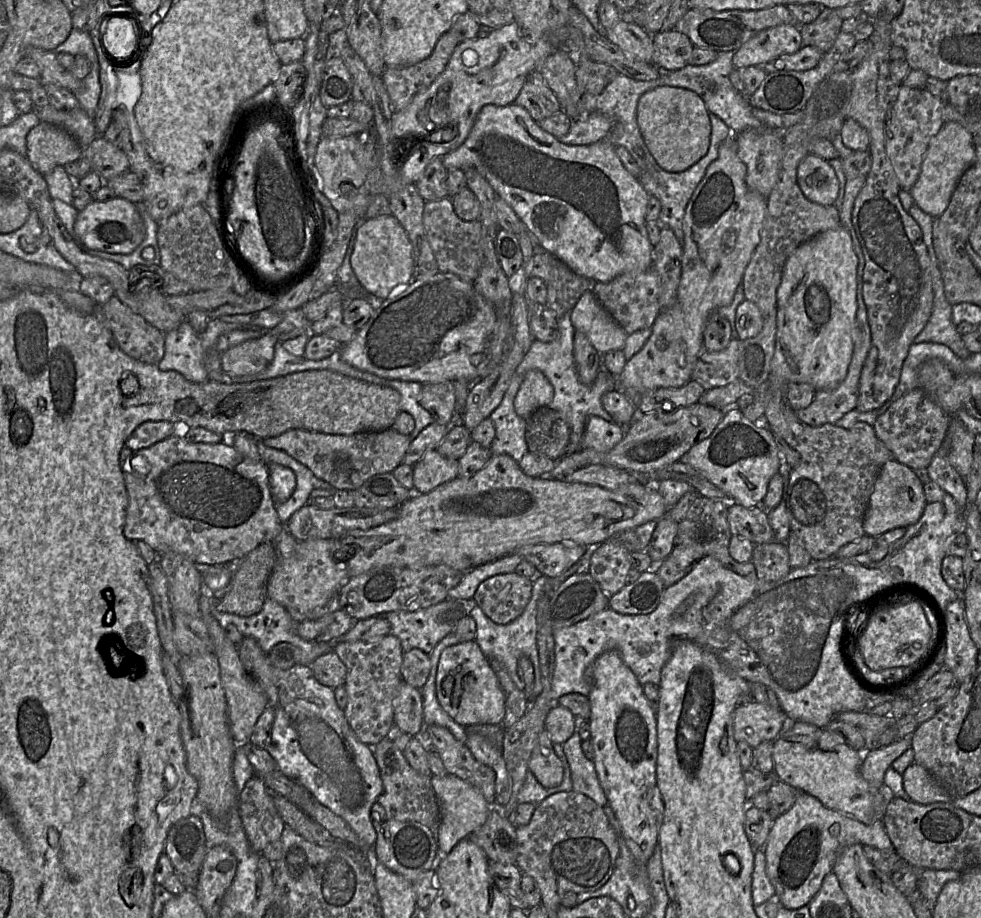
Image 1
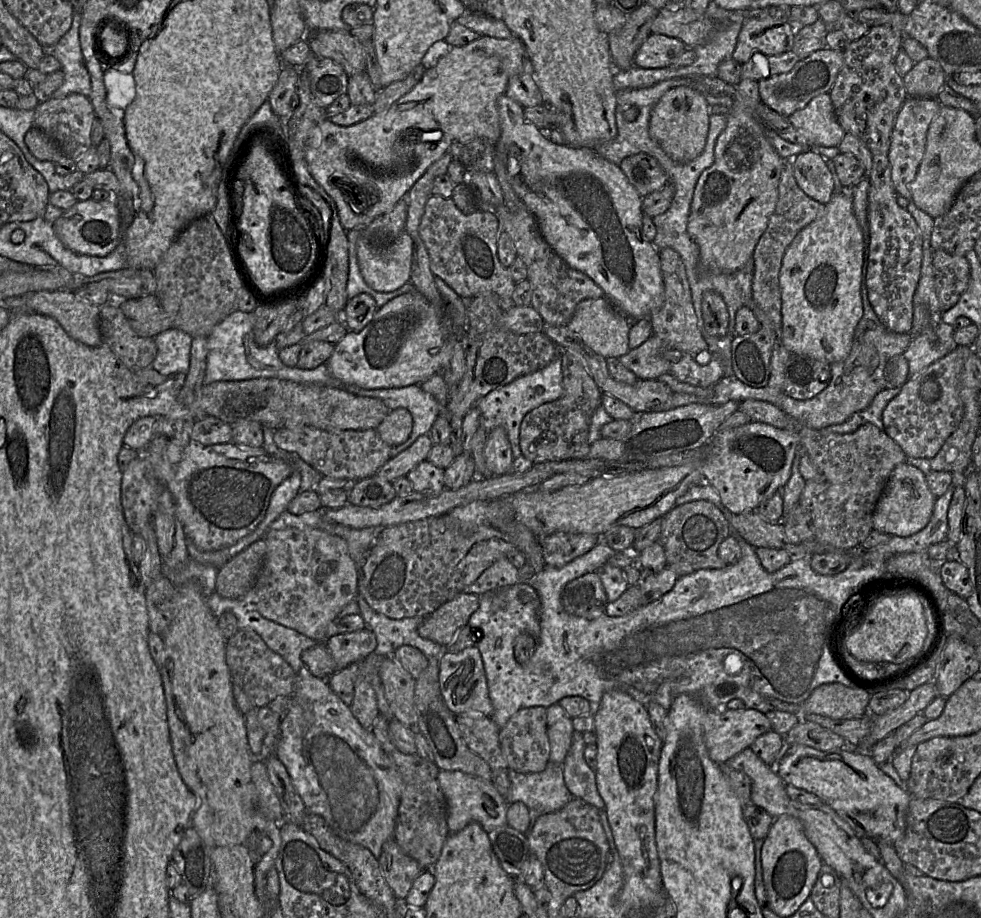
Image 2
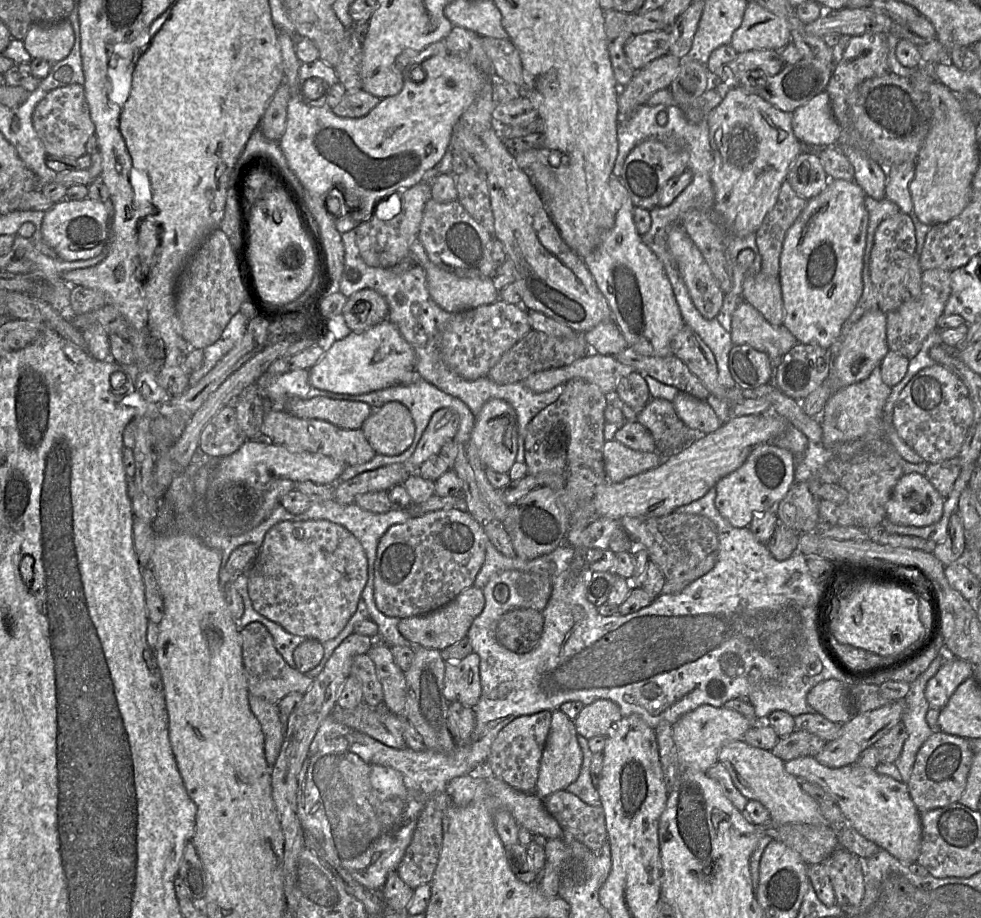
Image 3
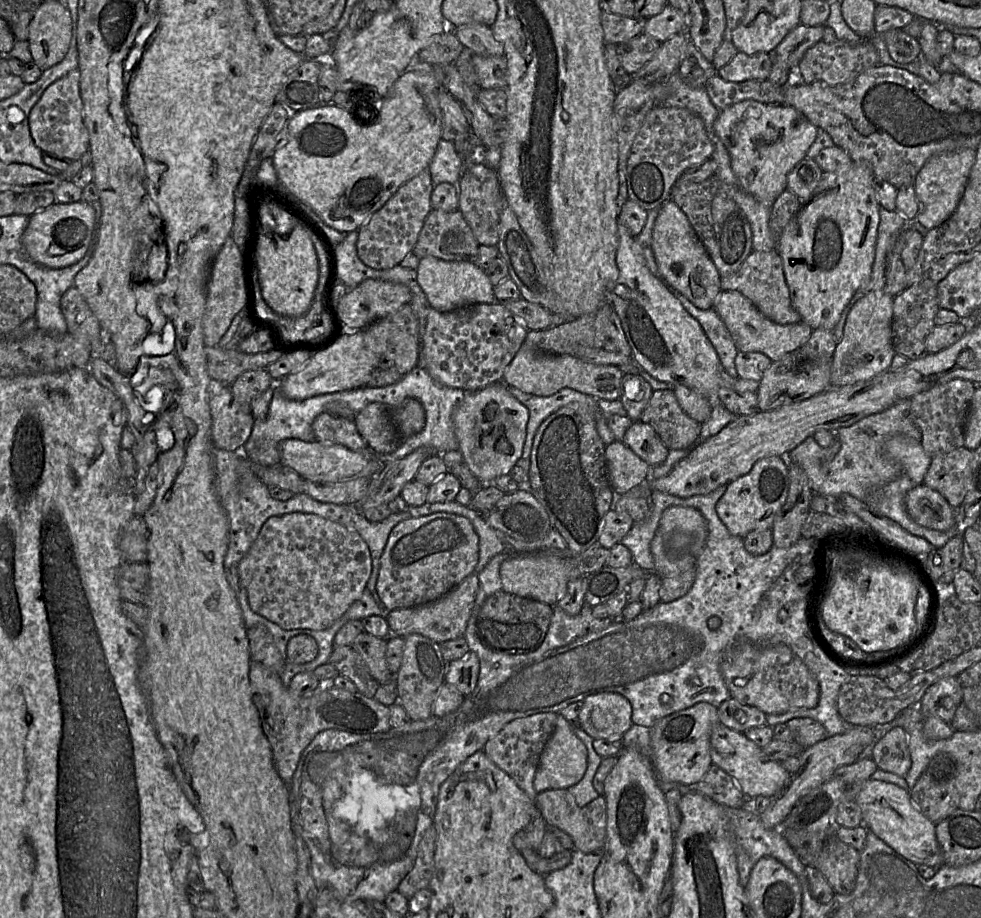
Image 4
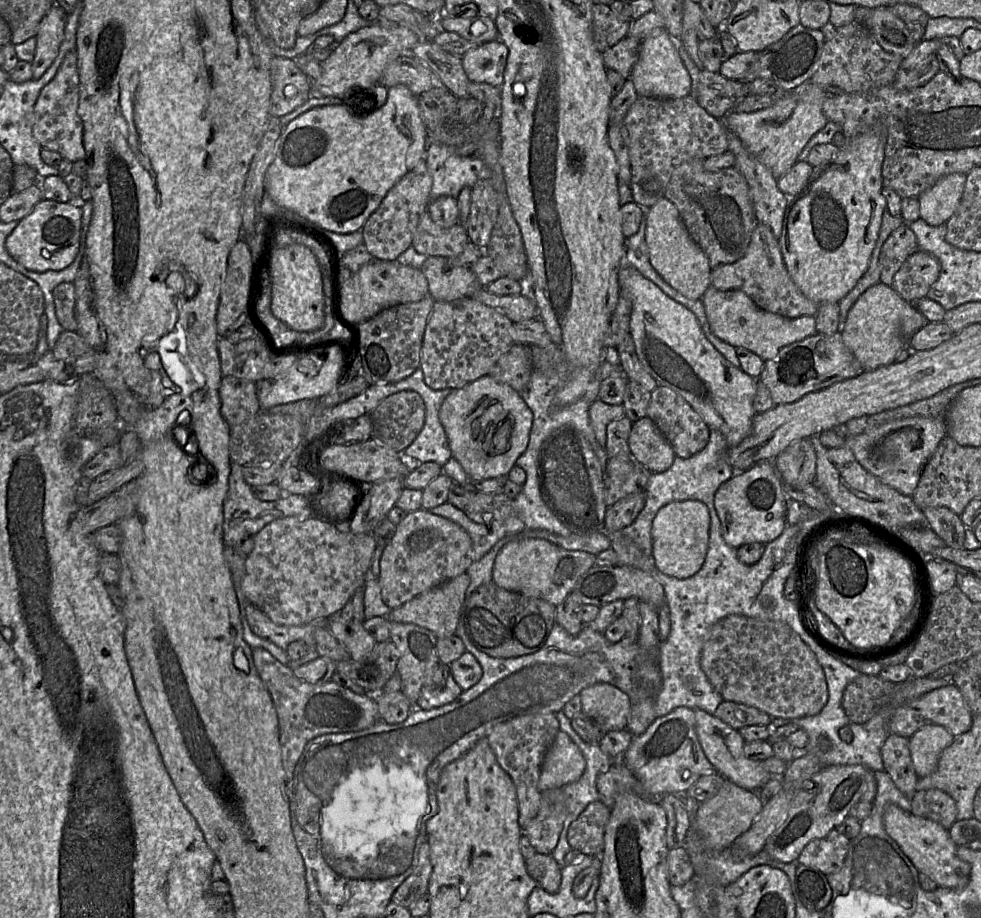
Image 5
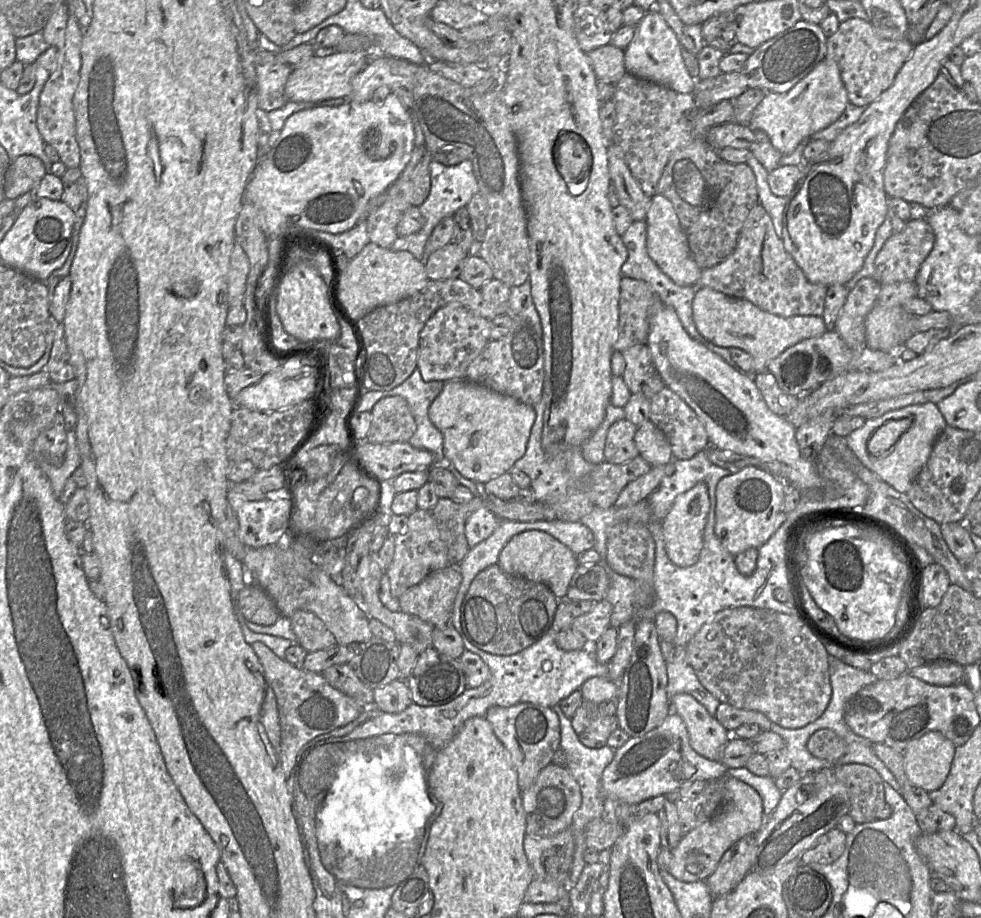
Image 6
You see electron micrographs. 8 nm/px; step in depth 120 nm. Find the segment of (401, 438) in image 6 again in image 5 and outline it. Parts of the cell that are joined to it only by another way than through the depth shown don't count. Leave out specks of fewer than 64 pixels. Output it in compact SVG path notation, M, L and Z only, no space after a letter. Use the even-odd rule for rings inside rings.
M417 392L394 393L372 411L372 437L402 453L421 432L425 415L425 404Z

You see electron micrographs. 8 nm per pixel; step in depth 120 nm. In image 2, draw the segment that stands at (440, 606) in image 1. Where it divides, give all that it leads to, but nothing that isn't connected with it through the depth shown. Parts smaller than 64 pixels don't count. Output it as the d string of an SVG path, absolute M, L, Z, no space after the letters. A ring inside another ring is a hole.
M357 593L355 598L365 628L371 630L376 637L374 652L382 656L393 656L396 649L410 645L419 649L428 658L441 658L445 647L418 634L418 627L424 617L389 618L373 610L365 599Z

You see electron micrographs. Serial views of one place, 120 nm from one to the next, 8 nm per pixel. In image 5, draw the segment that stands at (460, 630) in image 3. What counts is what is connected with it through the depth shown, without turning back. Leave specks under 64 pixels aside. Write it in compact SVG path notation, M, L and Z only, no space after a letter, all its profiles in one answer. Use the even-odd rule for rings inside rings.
M464 572L391 610L387 619L392 622L416 624L430 630L437 638L454 635L467 598L470 582L468 572Z

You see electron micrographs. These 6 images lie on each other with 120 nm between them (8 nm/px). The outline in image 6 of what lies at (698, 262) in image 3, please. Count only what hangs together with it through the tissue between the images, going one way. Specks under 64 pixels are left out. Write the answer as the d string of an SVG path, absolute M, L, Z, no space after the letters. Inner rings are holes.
M661 194L653 196L645 222L647 224L646 246L651 259L676 284L698 287L702 269L691 254L687 236L671 201Z

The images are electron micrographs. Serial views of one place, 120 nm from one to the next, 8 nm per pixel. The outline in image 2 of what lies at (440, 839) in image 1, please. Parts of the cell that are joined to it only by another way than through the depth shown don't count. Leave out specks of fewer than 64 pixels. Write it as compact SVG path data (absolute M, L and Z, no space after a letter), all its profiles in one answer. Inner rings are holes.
M440 770L438 782L447 803L447 826L450 833L459 832L473 822L480 824L487 833L508 824L506 814L509 803L500 795L492 781L461 771Z

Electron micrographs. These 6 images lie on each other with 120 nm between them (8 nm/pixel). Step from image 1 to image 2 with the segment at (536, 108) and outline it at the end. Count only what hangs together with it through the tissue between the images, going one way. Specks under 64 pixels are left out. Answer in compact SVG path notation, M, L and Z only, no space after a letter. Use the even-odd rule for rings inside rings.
M526 57L520 72L509 78L506 93L523 107L544 105L544 100L534 78L534 68L531 60Z

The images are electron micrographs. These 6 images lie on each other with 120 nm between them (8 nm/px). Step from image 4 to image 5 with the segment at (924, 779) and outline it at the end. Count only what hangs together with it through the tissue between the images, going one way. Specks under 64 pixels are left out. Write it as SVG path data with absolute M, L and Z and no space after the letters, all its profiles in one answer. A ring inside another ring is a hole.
M938 790L916 791L910 797L911 813L935 821L946 830L957 821L957 807L954 799Z

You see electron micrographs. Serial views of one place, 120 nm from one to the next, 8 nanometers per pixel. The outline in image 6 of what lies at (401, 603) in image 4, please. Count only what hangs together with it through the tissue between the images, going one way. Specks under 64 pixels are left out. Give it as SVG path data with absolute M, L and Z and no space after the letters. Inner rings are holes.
M416 509L408 516L406 528L395 536L393 560L385 571L393 597L399 599L407 590L419 584L428 574L450 566L447 546L442 540L431 511Z

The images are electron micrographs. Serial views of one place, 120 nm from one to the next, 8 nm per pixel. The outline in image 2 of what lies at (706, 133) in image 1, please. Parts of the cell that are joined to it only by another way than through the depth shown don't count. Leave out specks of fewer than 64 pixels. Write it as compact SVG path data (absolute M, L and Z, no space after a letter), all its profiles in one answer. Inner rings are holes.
M688 86L667 91L653 106L649 123L651 138L675 162L687 163L704 150L709 131L709 105L703 94Z

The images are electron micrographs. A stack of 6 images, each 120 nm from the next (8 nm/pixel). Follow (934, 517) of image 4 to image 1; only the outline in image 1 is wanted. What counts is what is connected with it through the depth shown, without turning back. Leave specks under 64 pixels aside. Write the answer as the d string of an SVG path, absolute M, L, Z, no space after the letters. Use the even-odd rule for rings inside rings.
M892 459L886 462L878 475L864 515L863 529L866 535L878 537L883 533L915 524L927 504L923 483L908 466Z

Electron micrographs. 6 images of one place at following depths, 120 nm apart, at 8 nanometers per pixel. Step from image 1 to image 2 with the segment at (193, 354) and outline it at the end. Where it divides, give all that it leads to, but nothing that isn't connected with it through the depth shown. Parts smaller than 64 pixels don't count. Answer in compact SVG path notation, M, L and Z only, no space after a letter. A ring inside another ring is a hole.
M170 328L155 337L157 355L152 367L162 376L172 378L189 370L193 337L177 328Z

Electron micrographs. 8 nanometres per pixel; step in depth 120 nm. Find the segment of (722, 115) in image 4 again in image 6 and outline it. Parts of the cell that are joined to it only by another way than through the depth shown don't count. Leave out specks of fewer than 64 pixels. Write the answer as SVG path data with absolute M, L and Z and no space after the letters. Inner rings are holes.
M823 59L803 79L783 93L767 92L755 109L750 126L763 131L782 155L791 154L797 146L816 132L834 123L848 106L848 94L840 69L833 60Z

